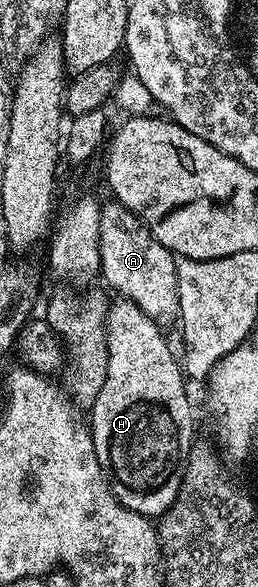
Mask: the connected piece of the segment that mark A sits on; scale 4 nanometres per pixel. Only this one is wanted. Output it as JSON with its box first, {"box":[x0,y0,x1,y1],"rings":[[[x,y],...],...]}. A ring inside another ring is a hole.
{"box":[99,200,179,324],"rings":[[[109,200],[109,203],[106,201],[101,207],[101,219],[99,220],[99,256],[101,257],[101,269],[99,271],[100,277],[105,277],[104,285],[108,287],[110,291],[114,290],[114,295],[120,296],[127,299],[129,302],[133,302],[139,307],[147,316],[153,318],[154,322],[158,324],[166,324],[178,317],[179,311],[177,308],[177,263],[178,259],[174,254],[171,253],[167,248],[163,248],[163,244],[159,244],[159,240],[155,240],[155,236],[151,236],[149,227],[144,225],[138,217],[138,215],[133,214],[129,209],[123,204],[119,204],[115,200]]]}

